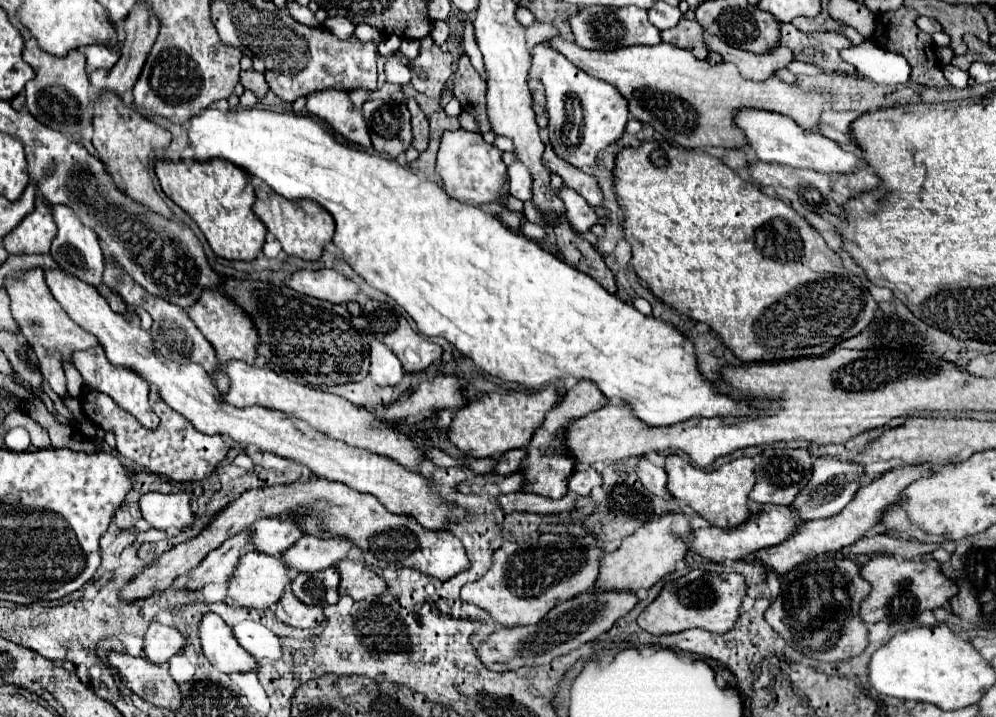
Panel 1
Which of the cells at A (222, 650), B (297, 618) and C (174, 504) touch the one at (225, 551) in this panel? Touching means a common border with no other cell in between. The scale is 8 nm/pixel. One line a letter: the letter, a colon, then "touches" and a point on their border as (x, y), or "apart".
A: apart
B: apart
C: apart

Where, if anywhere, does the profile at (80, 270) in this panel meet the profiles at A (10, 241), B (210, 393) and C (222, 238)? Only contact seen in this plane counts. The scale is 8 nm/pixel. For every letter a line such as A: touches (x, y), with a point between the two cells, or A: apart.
A: touches (56, 227)
B: touches (77, 277)
C: apart

